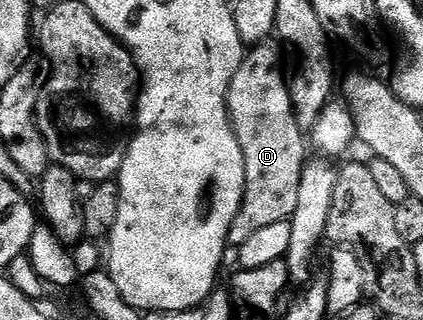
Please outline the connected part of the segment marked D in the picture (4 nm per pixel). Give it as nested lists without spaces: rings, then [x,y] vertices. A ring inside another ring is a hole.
[[[274,42],[253,45],[228,86],[226,108],[244,154],[246,175],[242,205],[230,227],[229,243],[234,246],[248,242],[252,234],[276,222],[291,219],[299,197],[301,174],[308,163],[308,140],[292,110],[288,76],[285,71],[282,73],[281,51]]]

